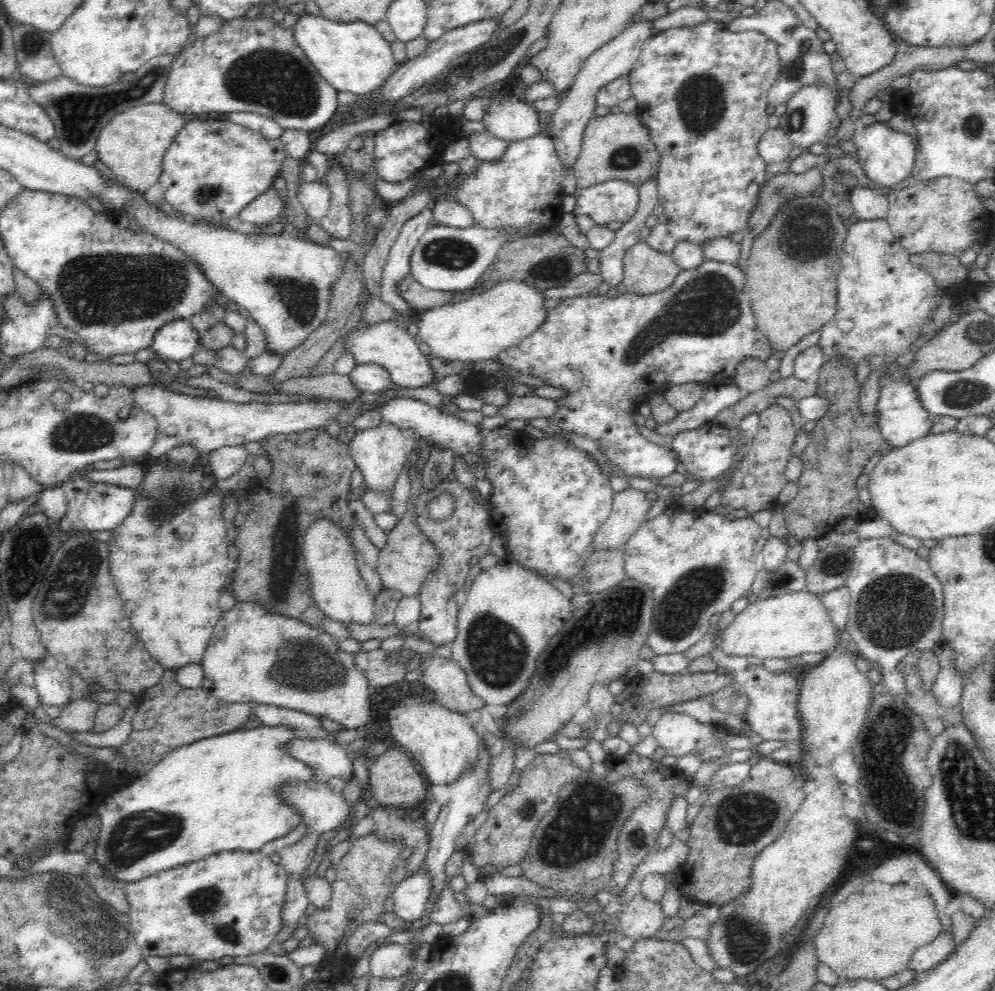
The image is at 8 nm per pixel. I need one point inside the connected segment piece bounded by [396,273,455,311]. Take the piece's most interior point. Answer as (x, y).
(421, 298)

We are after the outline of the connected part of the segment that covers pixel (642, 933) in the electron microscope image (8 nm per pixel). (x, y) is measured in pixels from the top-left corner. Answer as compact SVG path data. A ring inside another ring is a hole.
M638 893L628 906L617 913L619 924L617 936L630 938L634 943L654 936L665 921L660 903L652 903L642 893Z

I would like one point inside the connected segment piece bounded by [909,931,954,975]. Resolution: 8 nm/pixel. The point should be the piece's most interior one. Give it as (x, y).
(927, 957)

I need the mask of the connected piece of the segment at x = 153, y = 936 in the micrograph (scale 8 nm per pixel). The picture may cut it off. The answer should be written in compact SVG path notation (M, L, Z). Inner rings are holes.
M220 851L202 860L163 870L141 881L123 885L130 903L129 919L135 941L146 956L170 957L188 954L195 962L218 961L224 956L250 956L264 951L282 929L284 902L289 874L260 851Z

